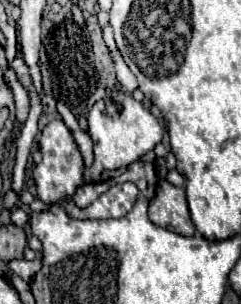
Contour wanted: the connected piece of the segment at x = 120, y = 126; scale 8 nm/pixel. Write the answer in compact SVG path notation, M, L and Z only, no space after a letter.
M112 91L106 99L96 101L94 107L88 111L88 135L92 137L94 143L94 159L90 168L84 170L84 182L87 183L87 176L91 181L93 177L99 178L102 169L112 171L112 169L128 167L130 163L138 161L144 153L154 149L162 141L162 133L164 131L158 119L148 109L144 109L142 103L134 101L132 95L126 91Z

